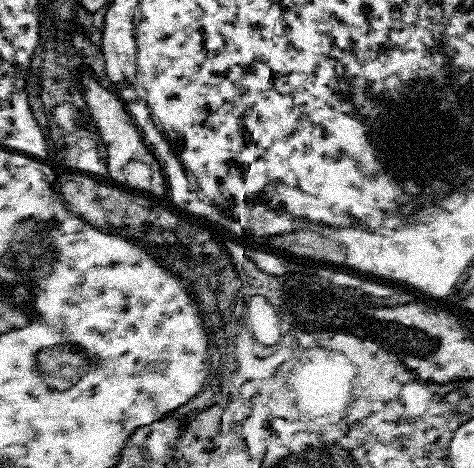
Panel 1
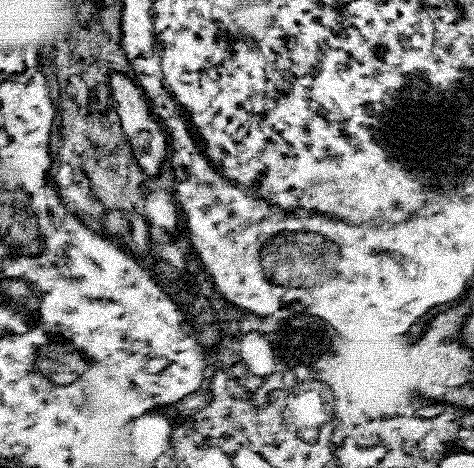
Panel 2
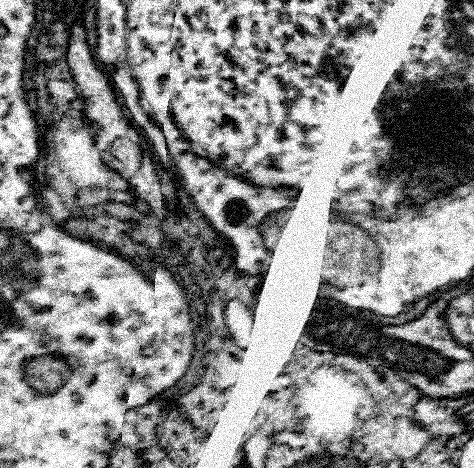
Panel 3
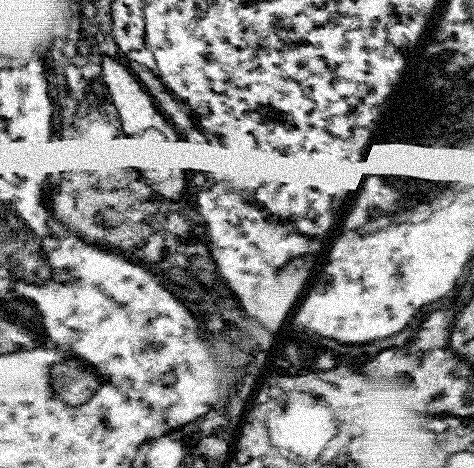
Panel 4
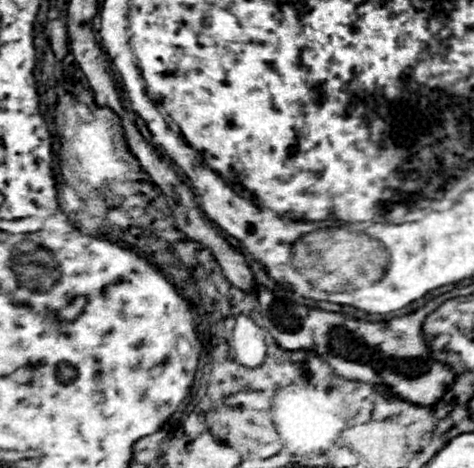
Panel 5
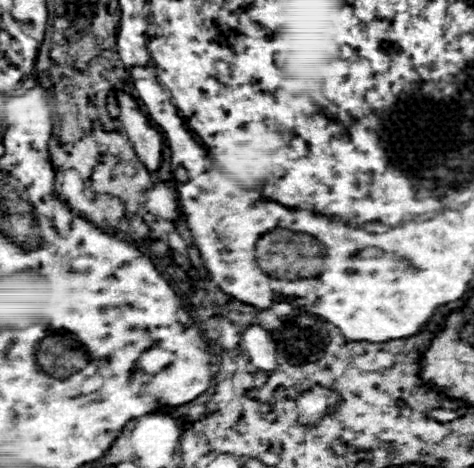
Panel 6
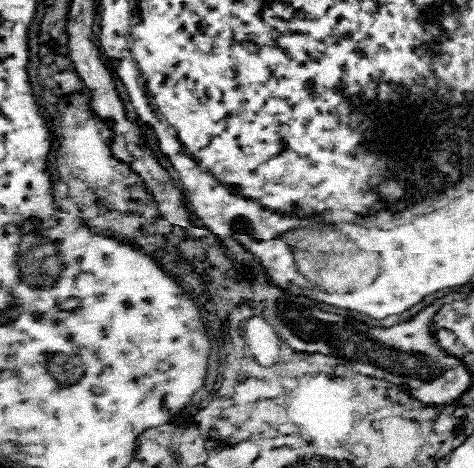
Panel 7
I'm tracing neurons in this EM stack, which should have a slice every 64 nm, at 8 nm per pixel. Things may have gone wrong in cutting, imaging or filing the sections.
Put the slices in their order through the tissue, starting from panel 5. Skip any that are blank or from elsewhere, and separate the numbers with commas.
5, 7, 3, 1, 4, 2, 6

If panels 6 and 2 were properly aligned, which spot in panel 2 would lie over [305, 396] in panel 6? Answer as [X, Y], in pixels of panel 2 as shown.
[299, 397]

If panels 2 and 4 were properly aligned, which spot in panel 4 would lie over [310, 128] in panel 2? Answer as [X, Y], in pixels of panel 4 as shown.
[332, 126]

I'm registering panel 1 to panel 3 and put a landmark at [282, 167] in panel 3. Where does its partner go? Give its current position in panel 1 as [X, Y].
[289, 187]

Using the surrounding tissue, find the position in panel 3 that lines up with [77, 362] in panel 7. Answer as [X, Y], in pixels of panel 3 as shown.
[56, 369]

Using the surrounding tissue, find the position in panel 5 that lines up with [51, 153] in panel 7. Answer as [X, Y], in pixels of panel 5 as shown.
[53, 155]

